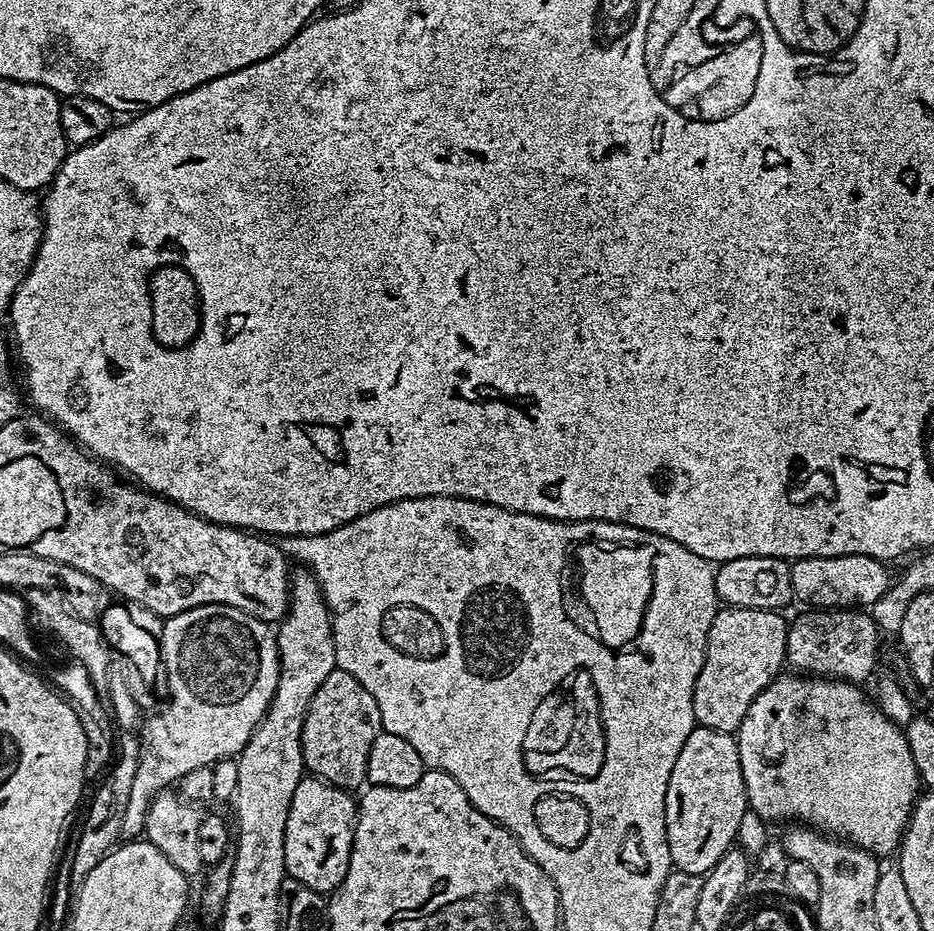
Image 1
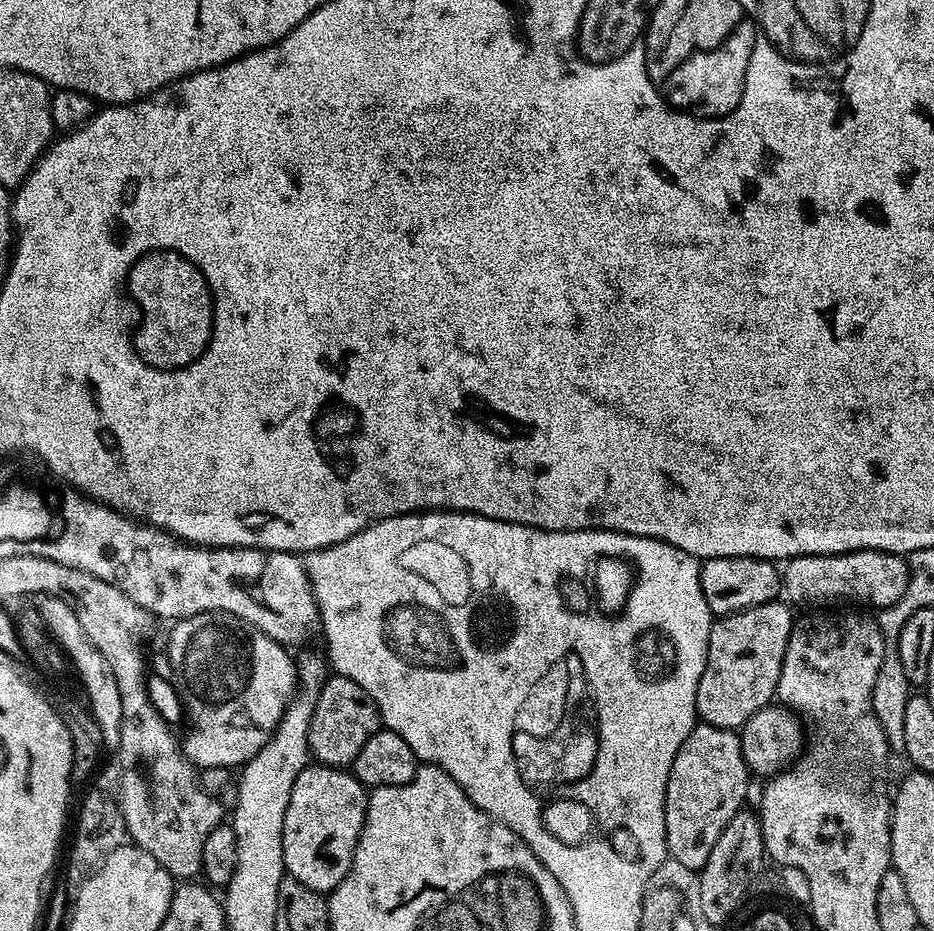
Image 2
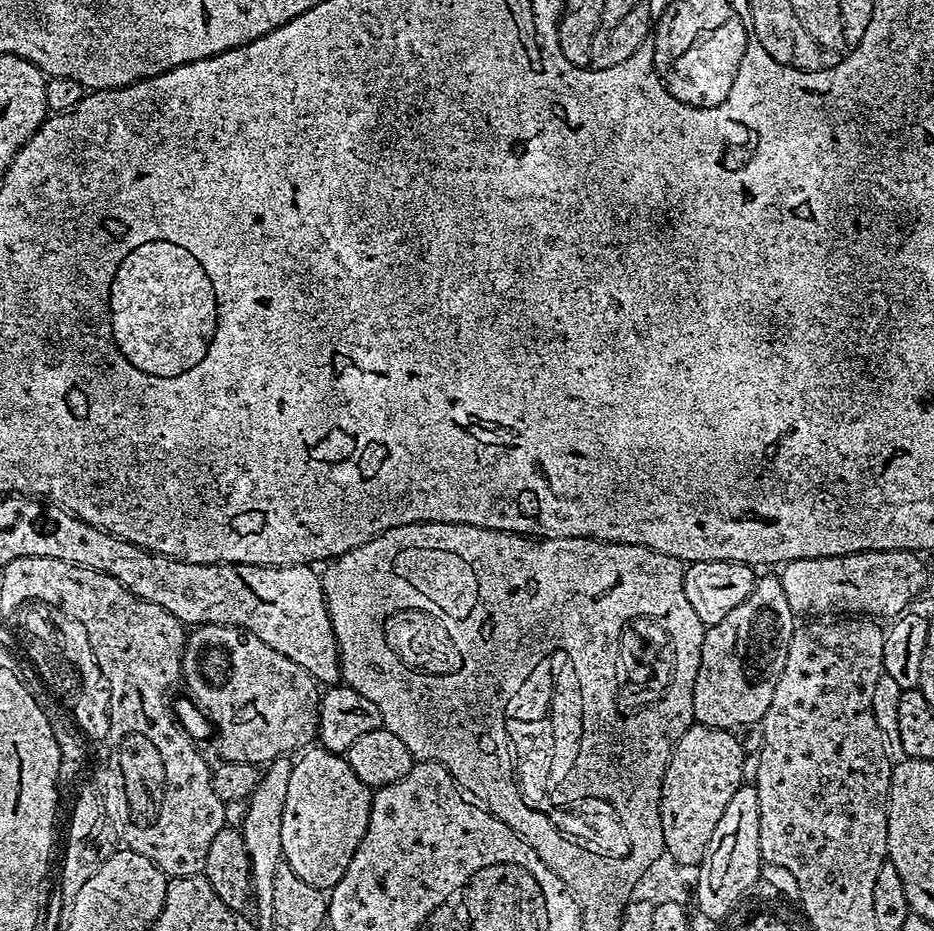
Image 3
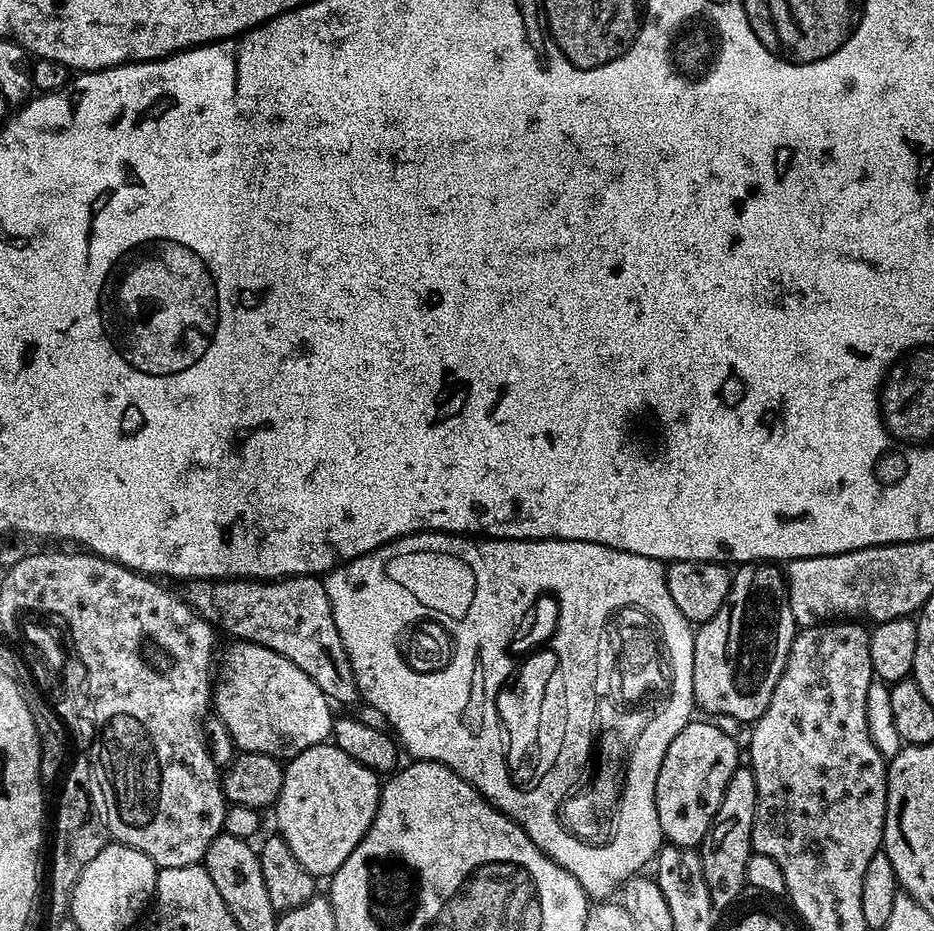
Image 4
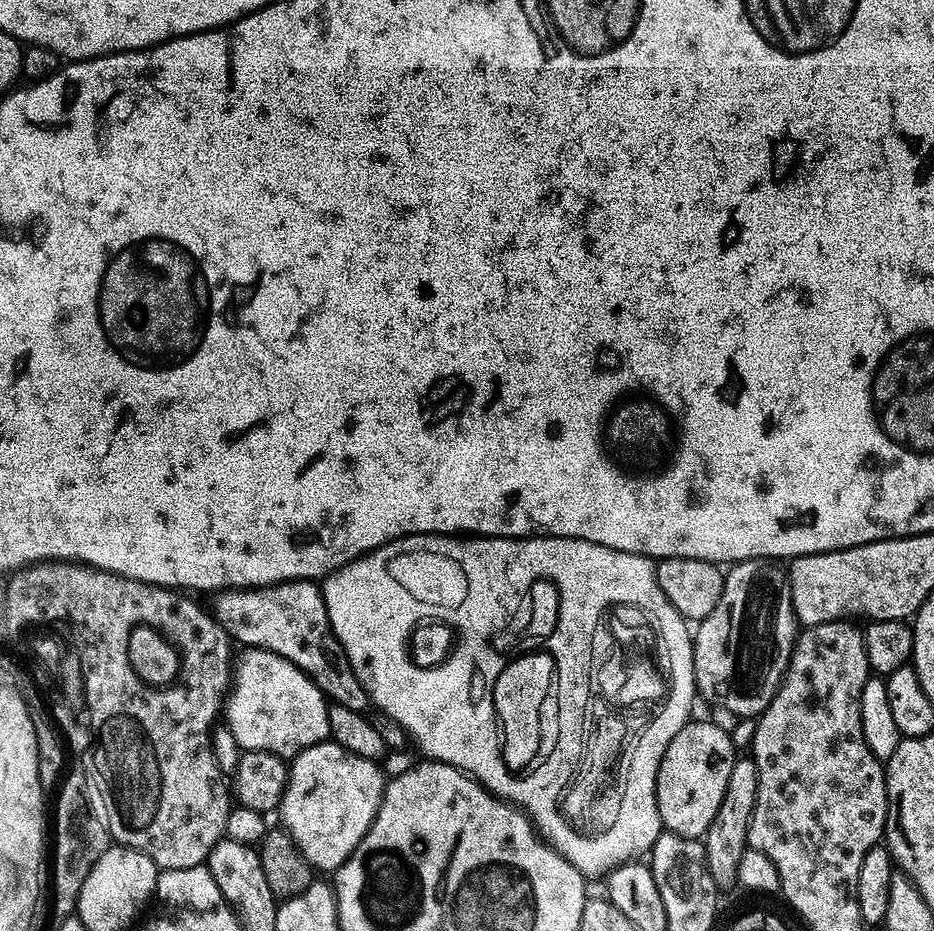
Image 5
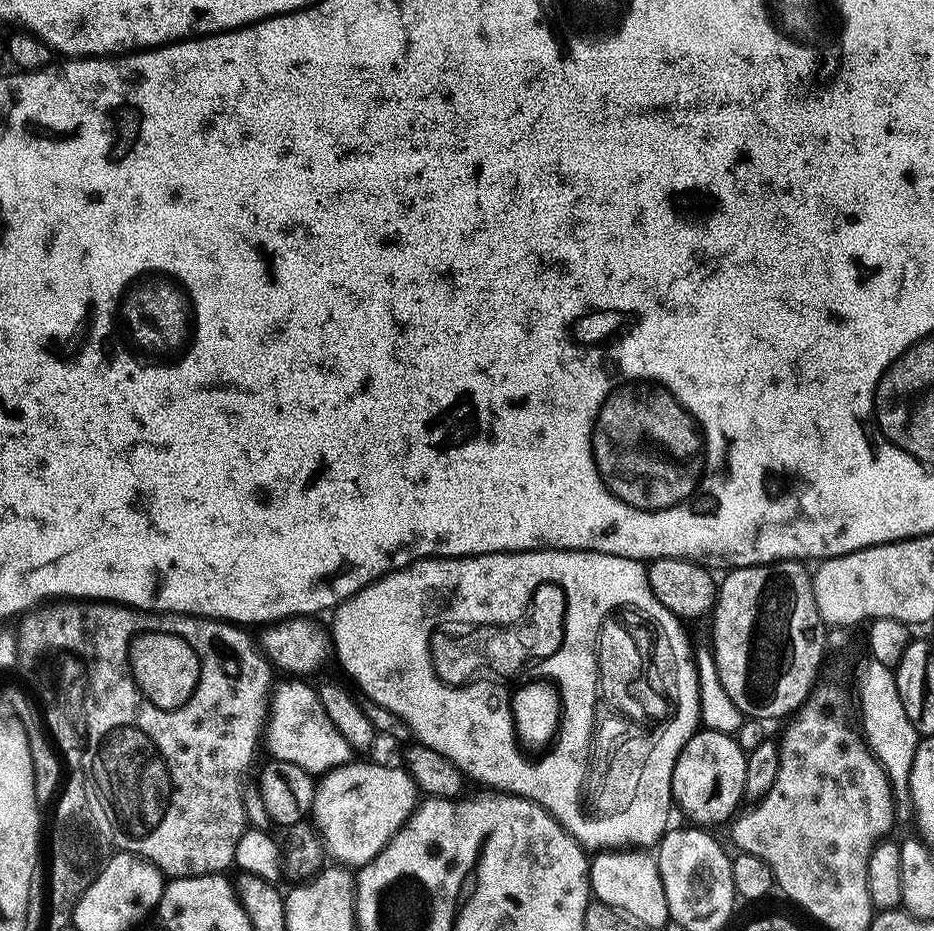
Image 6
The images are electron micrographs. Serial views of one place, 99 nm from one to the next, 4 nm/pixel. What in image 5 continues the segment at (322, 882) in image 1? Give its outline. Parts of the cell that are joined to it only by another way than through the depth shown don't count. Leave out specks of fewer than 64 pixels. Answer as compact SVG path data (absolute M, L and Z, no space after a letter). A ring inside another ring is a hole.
M335 742L310 746L305 752L299 752L291 761L288 785L280 800L278 816L284 819L283 827L292 835L292 841L300 847L300 852L313 869L339 868L356 849L358 842L362 842L368 827L374 822L376 812L380 808L380 800L384 796L386 776L380 773L380 766L377 761L348 752Z

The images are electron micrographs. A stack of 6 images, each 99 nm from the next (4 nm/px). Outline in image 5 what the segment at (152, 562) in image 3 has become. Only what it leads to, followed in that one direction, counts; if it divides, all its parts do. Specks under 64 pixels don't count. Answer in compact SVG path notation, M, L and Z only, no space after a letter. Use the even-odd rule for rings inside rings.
M285 580L283 584L263 588L224 590L216 598L214 619L233 641L241 640L241 645L265 648L267 652L286 658L301 668L329 701L341 704L343 708L356 708L356 700L365 699L364 687L356 681L344 649L328 625L328 611L319 583Z

